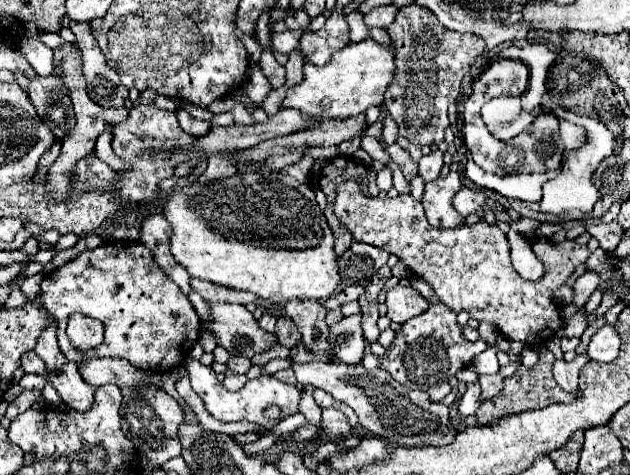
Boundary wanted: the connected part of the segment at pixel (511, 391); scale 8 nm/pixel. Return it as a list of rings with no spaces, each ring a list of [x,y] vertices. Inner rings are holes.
[[[541,349],[541,355],[539,355],[539,361],[535,367],[527,369],[527,367],[517,367],[517,371],[513,373],[513,377],[505,379],[505,385],[503,389],[485,405],[481,405],[475,413],[477,417],[477,425],[491,425],[495,423],[497,419],[501,417],[507,417],[507,415],[515,415],[515,413],[521,413],[521,411],[529,411],[529,409],[543,409],[545,405],[549,403],[555,403],[557,401],[557,393],[559,393],[559,387],[553,379],[553,373],[551,373],[551,365],[553,365],[553,353],[549,349]]]

